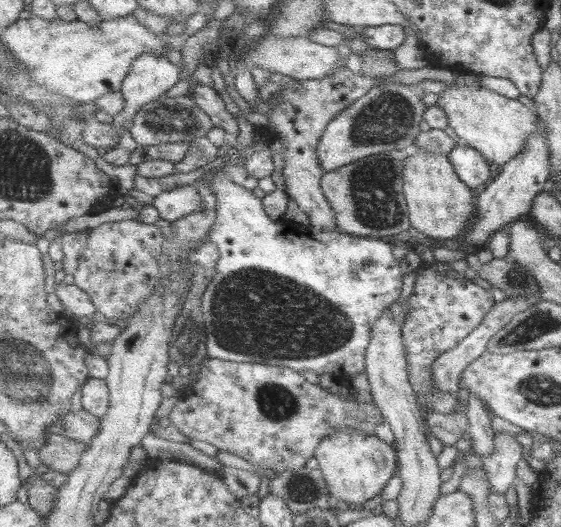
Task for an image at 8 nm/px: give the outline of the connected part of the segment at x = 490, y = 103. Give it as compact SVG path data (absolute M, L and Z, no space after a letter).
M447 85L437 95L439 96L437 96L435 105L446 113L448 126L456 133L459 141L463 145L478 151L488 164L495 163L495 165L501 166L506 164L507 161L513 159L521 151L525 140L536 130L536 121L538 119L533 109L530 110L518 100L504 97L485 87Z

